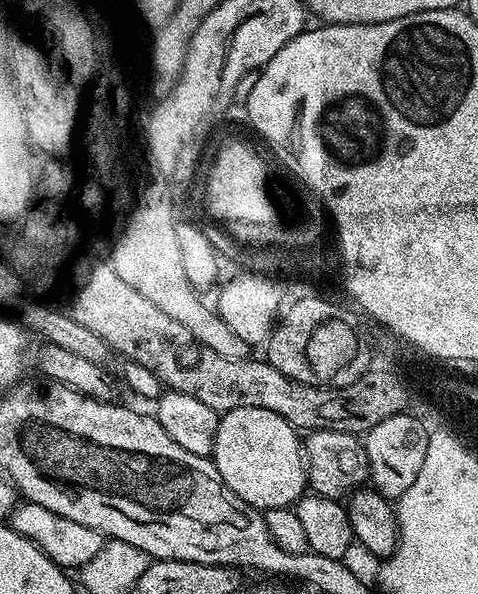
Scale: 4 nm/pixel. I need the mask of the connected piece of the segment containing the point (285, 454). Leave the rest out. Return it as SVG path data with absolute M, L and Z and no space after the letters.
M229 409L222 412L217 425L213 462L217 473L221 473L221 481L236 500L249 504L260 513L294 505L300 497L301 489L308 486L307 465L301 461L300 432L293 429L291 424L284 423L281 417L269 413L269 409Z

